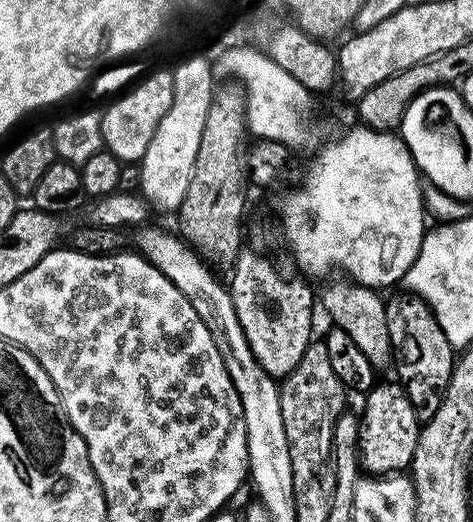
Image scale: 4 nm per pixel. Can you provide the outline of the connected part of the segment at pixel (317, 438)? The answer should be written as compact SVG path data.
M311 341L308 349L304 349L304 357L300 357L300 365L296 365L296 369L292 369L292 373L281 380L278 396L280 413L284 417L284 429L287 431L288 449L292 457L292 473L297 498L302 500L308 498L310 494L329 492L332 487L330 480L332 471L327 466L327 452L332 445L330 433L334 432L336 421L344 414L345 407L342 406L346 403L348 392L342 386L340 377L336 377L336 372L332 370L328 358L328 345L325 341Z

